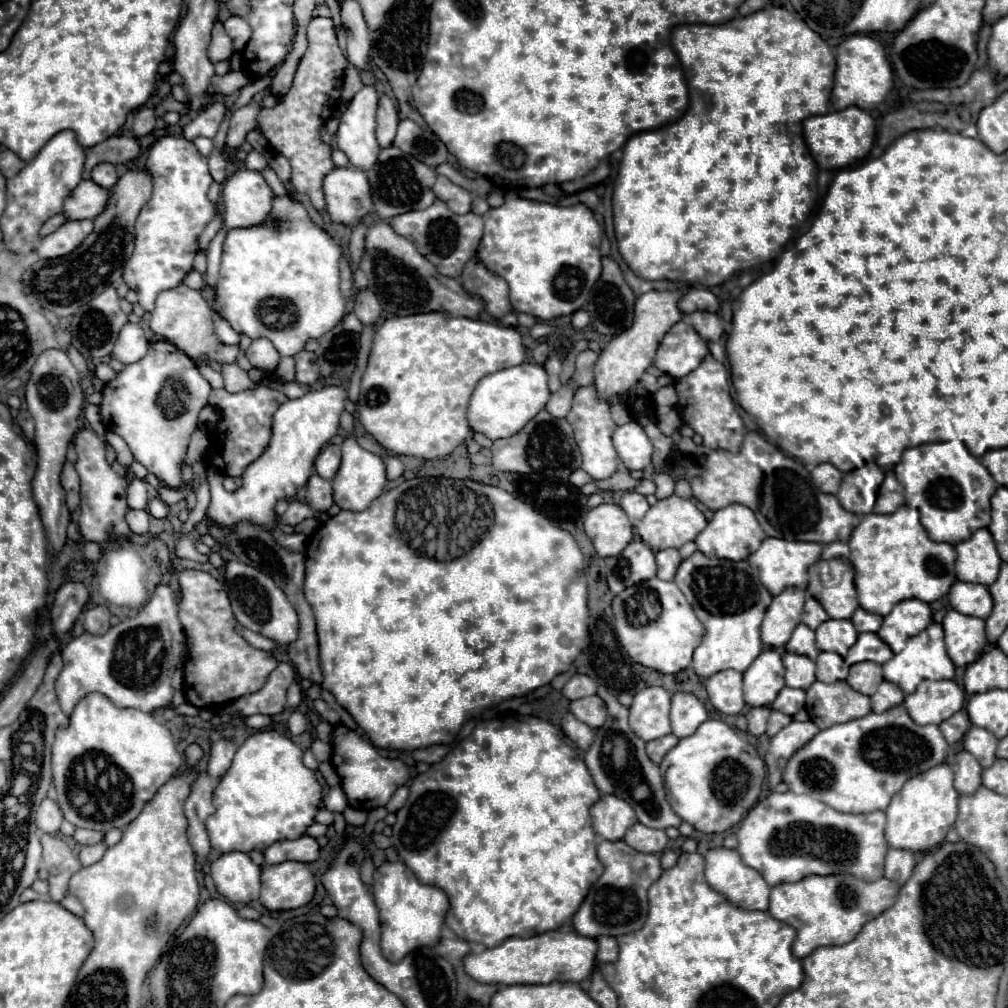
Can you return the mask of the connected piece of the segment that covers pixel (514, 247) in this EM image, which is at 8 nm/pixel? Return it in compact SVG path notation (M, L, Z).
M506 192L504 204L490 208L482 218L484 236L478 246L478 256L490 272L508 282L510 302L516 312L552 320L584 306L592 284L602 272L602 228L588 206L554 206L524 198L518 192Z

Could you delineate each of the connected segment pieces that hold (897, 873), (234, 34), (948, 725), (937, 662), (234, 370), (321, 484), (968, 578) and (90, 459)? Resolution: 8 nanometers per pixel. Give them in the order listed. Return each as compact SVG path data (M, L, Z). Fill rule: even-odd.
M890 848L888 854L886 854L886 872L884 872L884 876L888 880L904 884L910 878L914 864L916 864L916 854L914 852Z
M230 16L224 22L224 30L232 38L236 50L242 50L246 46L246 42L250 40L250 36L252 36L252 30L250 30L248 22L244 18L240 18L240 16Z
M960 710L956 712L954 716L950 716L948 720L944 720L940 724L940 732L942 736L946 738L948 744L956 744L964 738L964 732L970 728L970 720L968 720L968 714L966 710Z
M930 624L924 632L908 638L906 648L896 654L892 660L888 660L888 664L882 666L884 668L884 678L888 682L894 682L896 686L902 688L904 694L914 692L916 684L920 684L922 680L948 680L954 678L954 664L946 654L944 648L944 630L940 624Z
M224 364L222 366L222 376L224 376L224 382L226 382L224 388L228 392L242 392L246 388L256 386L256 382L252 382L248 378L248 374L238 364Z
M314 474L306 486L306 504L316 512L326 512L334 504L332 484Z
M982 528L976 530L970 540L964 540L956 546L956 564L958 572L956 578L964 582L976 582L990 586L1000 570L1000 556L996 552L996 544L992 540L992 534Z
M80 430L74 438L78 460L76 460L76 472L80 476L80 518L78 526L86 540L92 542L106 542L110 536L110 526L124 524L124 514L128 512L126 504L126 490L128 482L124 476L112 470L112 466L106 462L106 448L102 440L96 436L94 430Z

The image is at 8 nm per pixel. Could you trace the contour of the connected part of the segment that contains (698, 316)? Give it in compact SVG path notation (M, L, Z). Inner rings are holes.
M692 312L692 316L688 316L688 320L694 326L694 330L708 342L720 340L720 336L724 332L722 320L718 318L718 314L712 314L712 312Z

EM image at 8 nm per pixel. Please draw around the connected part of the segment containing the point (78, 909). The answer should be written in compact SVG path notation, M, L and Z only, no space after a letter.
M72 894L64 896L64 898L60 900L60 904L62 904L66 910L70 910L72 914L76 914L76 916L82 916L82 914L84 914L84 908L82 908L80 900L78 900L76 896L72 896Z

